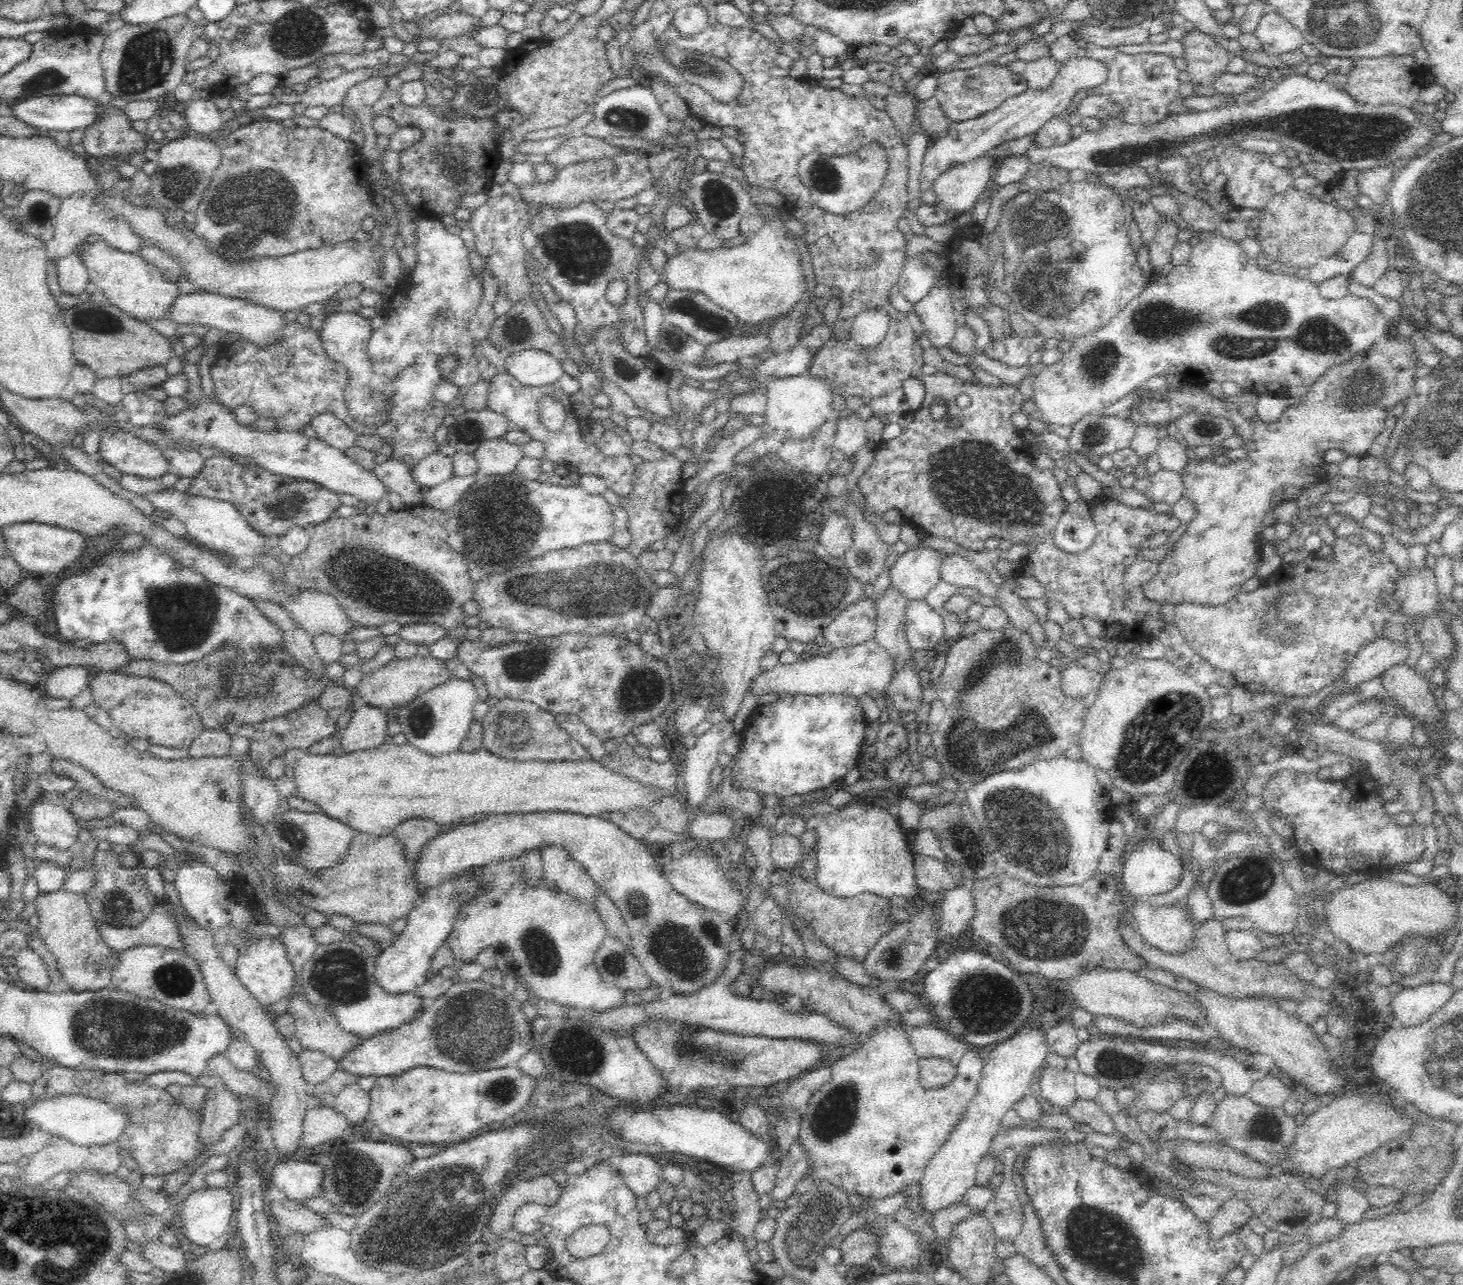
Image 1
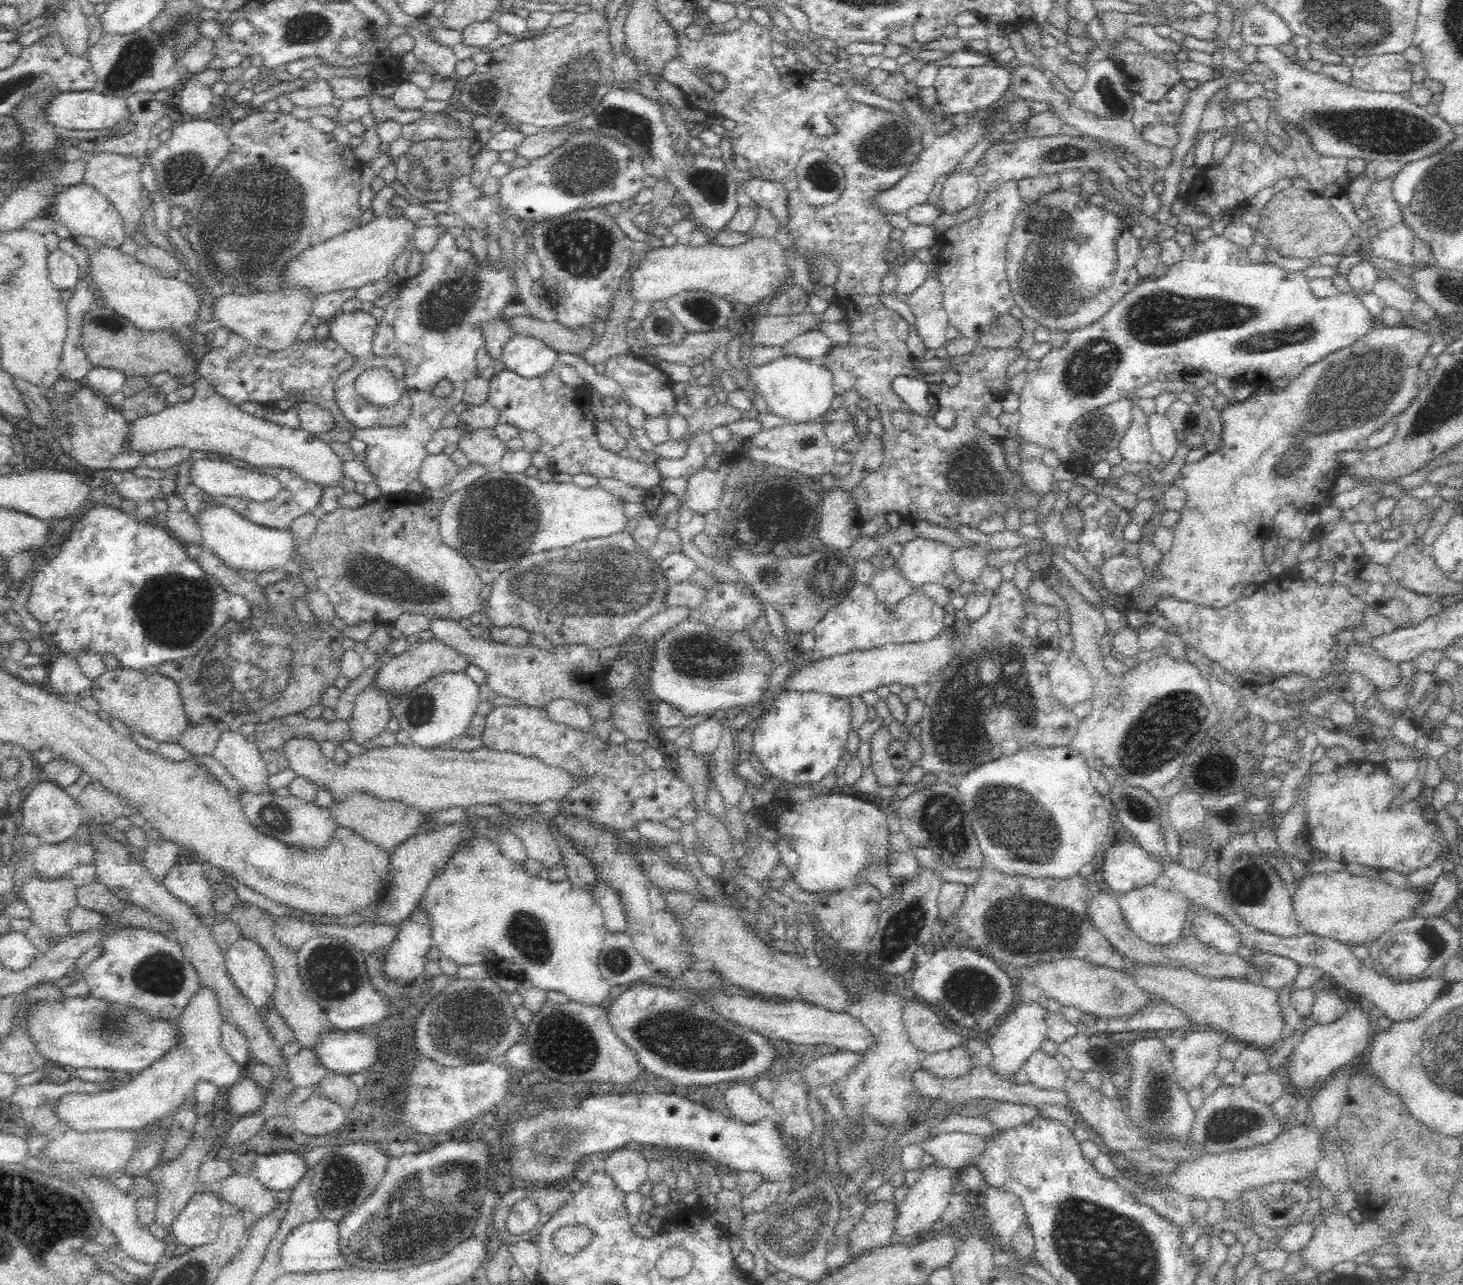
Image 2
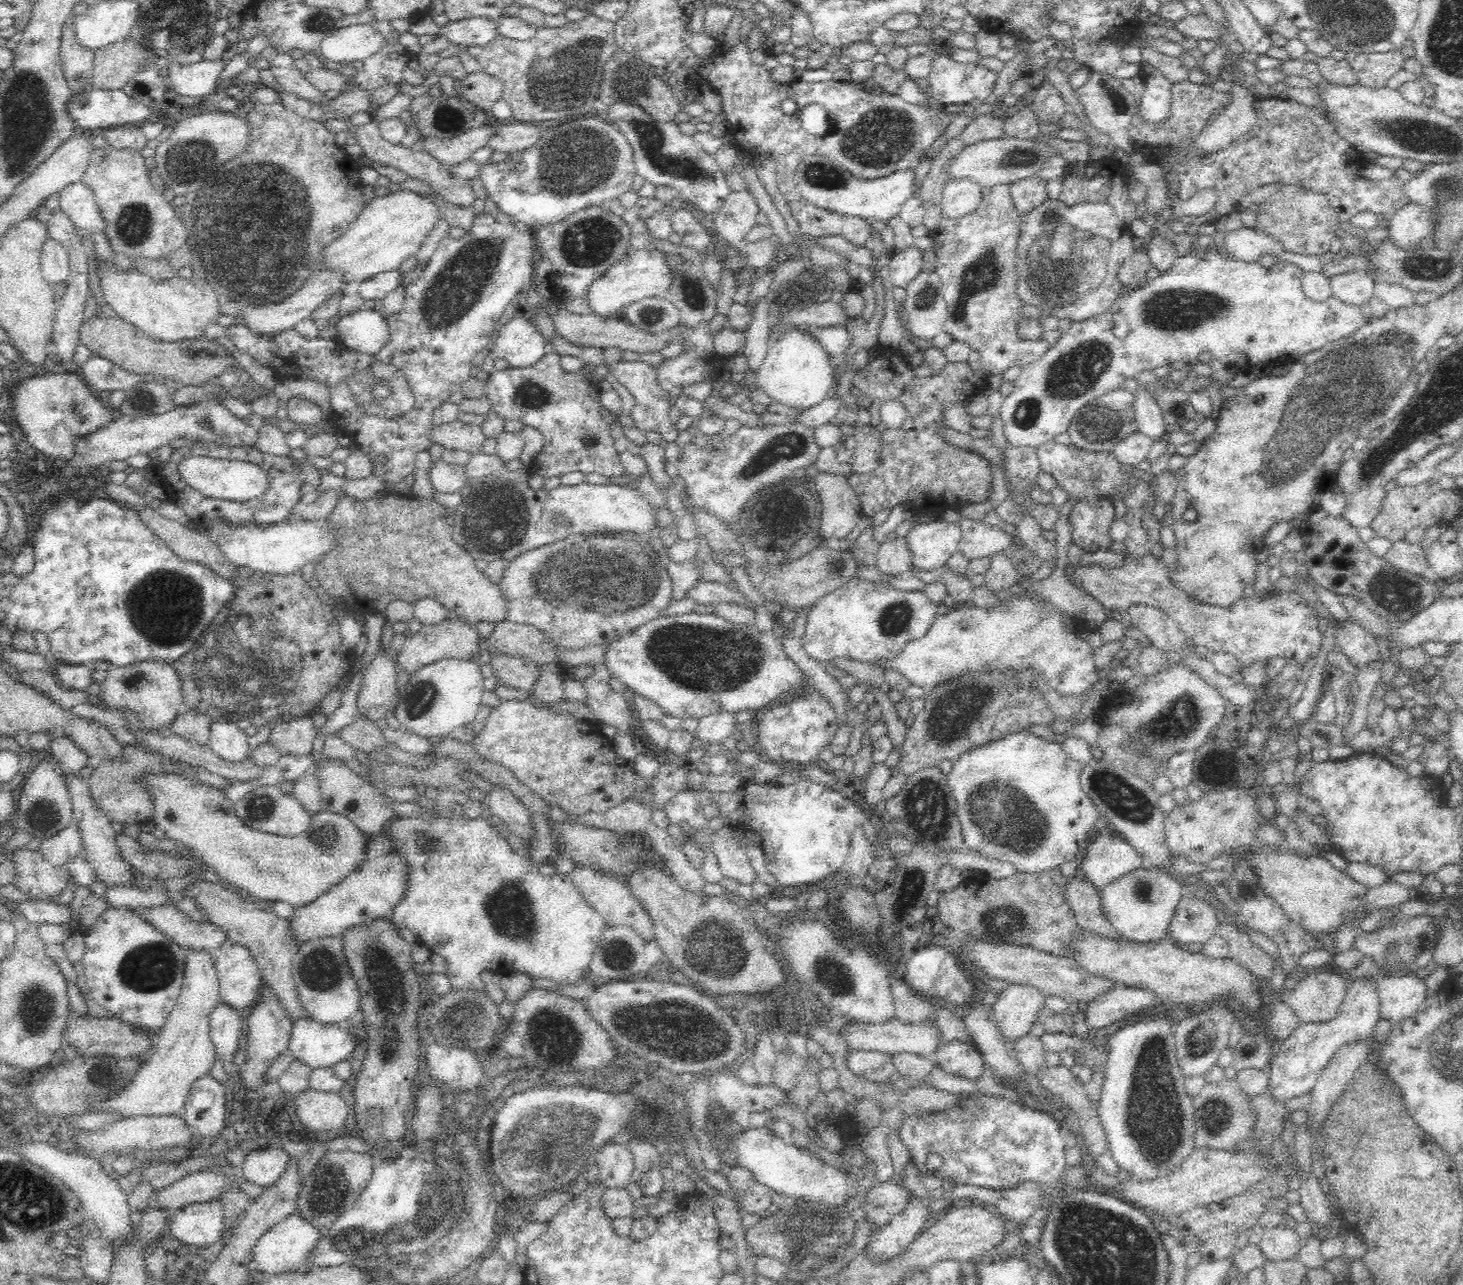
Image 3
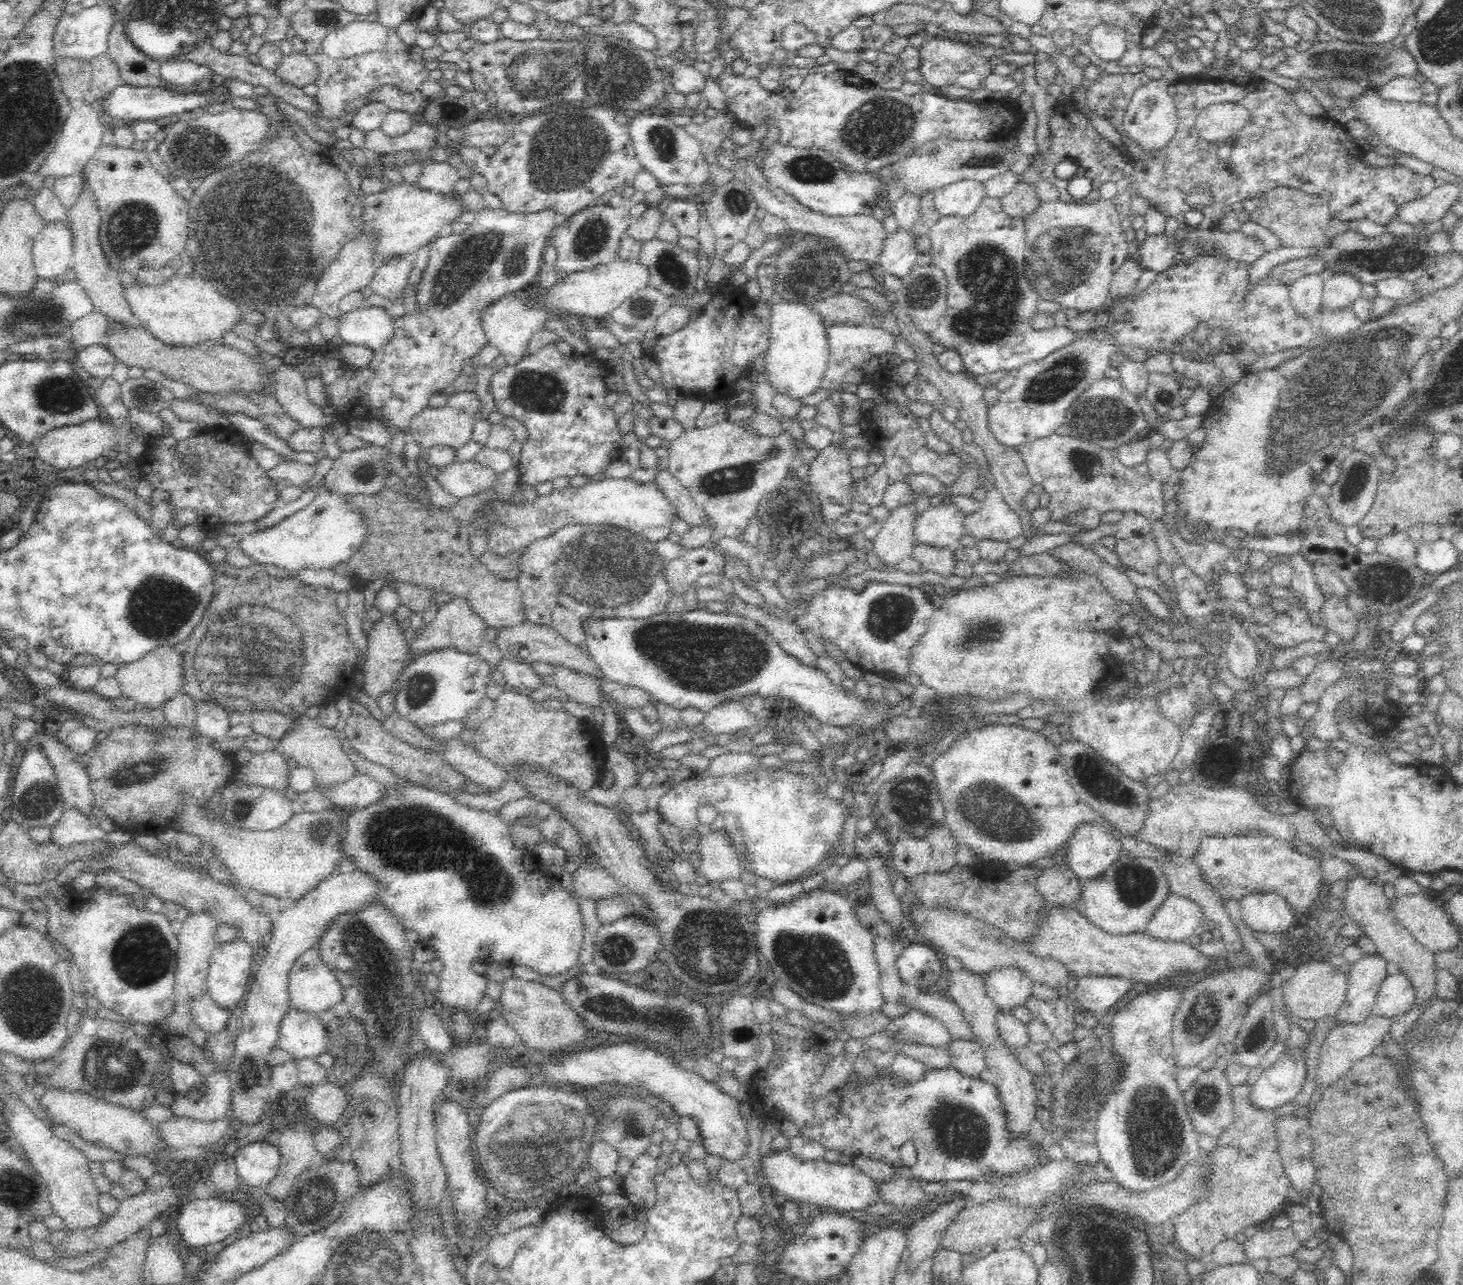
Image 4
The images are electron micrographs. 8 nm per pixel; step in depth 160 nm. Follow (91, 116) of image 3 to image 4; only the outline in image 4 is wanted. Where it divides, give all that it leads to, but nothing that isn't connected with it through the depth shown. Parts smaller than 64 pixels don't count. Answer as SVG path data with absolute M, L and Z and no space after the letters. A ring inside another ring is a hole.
M120 84L118 88L112 90L111 95L104 100L100 111L105 118L122 119L124 122L132 122L136 120L151 120L156 118L164 118L164 116L182 116L188 114L196 108L208 108L211 111L222 109L228 105L233 96L228 93L226 85L218 84L210 90L194 90L194 92L178 92L178 90L168 90L168 86L152 87L152 86L132 86L130 84Z

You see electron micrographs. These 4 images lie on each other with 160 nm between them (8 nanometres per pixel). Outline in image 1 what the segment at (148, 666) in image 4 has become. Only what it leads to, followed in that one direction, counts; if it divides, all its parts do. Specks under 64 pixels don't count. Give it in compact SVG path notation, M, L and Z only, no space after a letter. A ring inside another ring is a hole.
M95 671L89 682L93 703L104 709L118 730L132 741L144 739L150 745L186 749L205 728L200 717L174 691L171 685L155 677L126 672Z

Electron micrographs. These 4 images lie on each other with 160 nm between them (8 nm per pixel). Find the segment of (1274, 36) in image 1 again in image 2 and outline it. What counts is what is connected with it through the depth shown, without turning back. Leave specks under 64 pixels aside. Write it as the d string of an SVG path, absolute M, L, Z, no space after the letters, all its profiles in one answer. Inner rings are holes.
M1264 2L1242 8L1243 24L1240 30L1242 45L1280 46L1288 43L1294 35L1282 21L1281 16L1270 10Z

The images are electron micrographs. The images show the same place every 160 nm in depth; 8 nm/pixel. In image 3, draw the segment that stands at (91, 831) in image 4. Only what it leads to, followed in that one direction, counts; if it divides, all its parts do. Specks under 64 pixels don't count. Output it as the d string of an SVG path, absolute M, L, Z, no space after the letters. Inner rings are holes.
M74 820L58 834L42 840L39 851L52 866L66 865L67 862L84 852L80 827Z

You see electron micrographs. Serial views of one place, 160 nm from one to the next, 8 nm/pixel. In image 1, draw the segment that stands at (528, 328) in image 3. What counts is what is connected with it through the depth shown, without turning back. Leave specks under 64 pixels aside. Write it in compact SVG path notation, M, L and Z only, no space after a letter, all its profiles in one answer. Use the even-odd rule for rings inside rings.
M521 349L506 355L503 371L523 385L539 387L558 382L564 374L562 362L539 349Z

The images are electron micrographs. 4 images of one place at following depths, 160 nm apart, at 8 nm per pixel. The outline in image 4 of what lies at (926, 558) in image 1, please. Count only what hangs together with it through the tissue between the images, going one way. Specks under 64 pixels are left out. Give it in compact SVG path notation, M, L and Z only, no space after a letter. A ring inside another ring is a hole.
M950 501L930 506L918 516L915 522L916 543L952 549L965 533L964 518L968 516L960 507Z

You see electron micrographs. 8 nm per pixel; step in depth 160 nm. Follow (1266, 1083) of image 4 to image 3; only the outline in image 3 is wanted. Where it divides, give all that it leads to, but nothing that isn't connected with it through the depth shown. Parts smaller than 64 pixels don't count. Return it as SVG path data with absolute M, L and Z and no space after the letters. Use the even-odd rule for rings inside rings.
M1362 976L1347 983L1344 1003L1336 1018L1324 1023L1300 1023L1298 1028L1285 1038L1277 1054L1268 1064L1267 1092L1278 1102L1287 1103L1292 1098L1309 1097L1321 1070L1329 1063L1336 1049L1356 1039L1372 1035L1379 1015L1379 993L1374 976Z

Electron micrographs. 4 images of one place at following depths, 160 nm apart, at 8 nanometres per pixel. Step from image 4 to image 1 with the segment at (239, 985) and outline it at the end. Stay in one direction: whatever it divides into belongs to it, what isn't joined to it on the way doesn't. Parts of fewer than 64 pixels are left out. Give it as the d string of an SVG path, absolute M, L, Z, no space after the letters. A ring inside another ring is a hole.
M262 936L258 941L243 945L238 951L234 971L250 995L262 1006L268 1007L288 996L293 990L296 978L300 977L287 959L284 947L276 937Z

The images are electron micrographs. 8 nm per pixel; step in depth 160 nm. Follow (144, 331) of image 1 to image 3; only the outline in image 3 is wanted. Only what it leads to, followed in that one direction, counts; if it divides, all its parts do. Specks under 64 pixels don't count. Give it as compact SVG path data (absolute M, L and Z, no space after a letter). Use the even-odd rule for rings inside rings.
M115 314L104 318L93 316L84 320L79 328L79 340L92 355L110 360L134 377L146 374L152 377L160 376L167 380L174 380L179 386L202 386L202 384L215 382L233 369L240 368L237 360L224 345L218 345L216 341L208 340L205 336L175 343L155 341Z

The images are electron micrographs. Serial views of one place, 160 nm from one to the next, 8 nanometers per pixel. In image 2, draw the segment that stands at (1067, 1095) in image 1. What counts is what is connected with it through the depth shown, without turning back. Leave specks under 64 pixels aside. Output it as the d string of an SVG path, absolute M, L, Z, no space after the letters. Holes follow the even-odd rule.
M1041 1048L1028 1055L1021 1069L1027 1074L1027 1082L1039 1089L1061 1090L1063 1082L1068 1079L1068 1073L1061 1069L1056 1059Z

